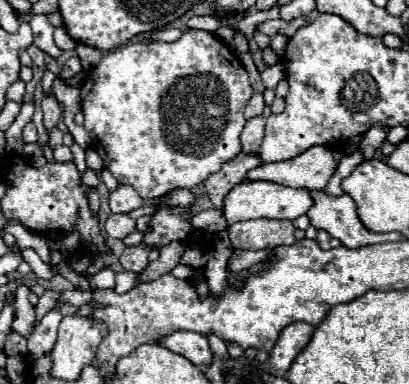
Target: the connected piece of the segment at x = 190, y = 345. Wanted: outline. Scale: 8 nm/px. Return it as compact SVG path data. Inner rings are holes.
M177 331L177 333L171 333L169 337L163 337L161 345L171 349L173 353L187 357L195 365L205 365L205 367L211 365L213 351L209 349L205 335L199 335L193 331Z

